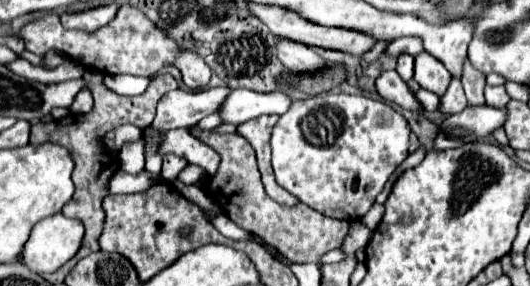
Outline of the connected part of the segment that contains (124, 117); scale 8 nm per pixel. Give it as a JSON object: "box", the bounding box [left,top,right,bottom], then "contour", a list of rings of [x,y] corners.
{"box":[30,69,176,257],"contour":[[[86,69],[82,79],[86,81],[86,85],[90,85],[92,95],[94,95],[94,109],[86,115],[68,115],[60,121],[50,121],[50,123],[36,123],[32,125],[32,133],[30,133],[30,145],[42,145],[42,143],[54,143],[60,145],[64,149],[70,151],[70,157],[74,161],[74,171],[72,171],[72,181],[76,185],[76,193],[74,197],[66,203],[66,207],[62,209],[62,213],[66,217],[76,217],[78,221],[82,221],[86,233],[82,239],[82,249],[78,251],[78,257],[86,257],[92,251],[98,251],[98,237],[102,233],[102,221],[104,221],[104,211],[102,211],[102,199],[106,197],[106,183],[110,181],[110,175],[114,175],[114,171],[120,167],[120,161],[108,153],[104,153],[98,145],[96,145],[96,137],[106,135],[108,131],[124,125],[124,123],[134,123],[136,127],[146,127],[152,123],[154,113],[156,113],[156,103],[158,99],[166,93],[176,89],[176,79],[170,73],[162,73],[162,75],[154,75],[150,79],[148,89],[142,95],[136,97],[124,97],[118,95],[114,91],[110,91],[104,85],[104,77],[98,71]]]}

